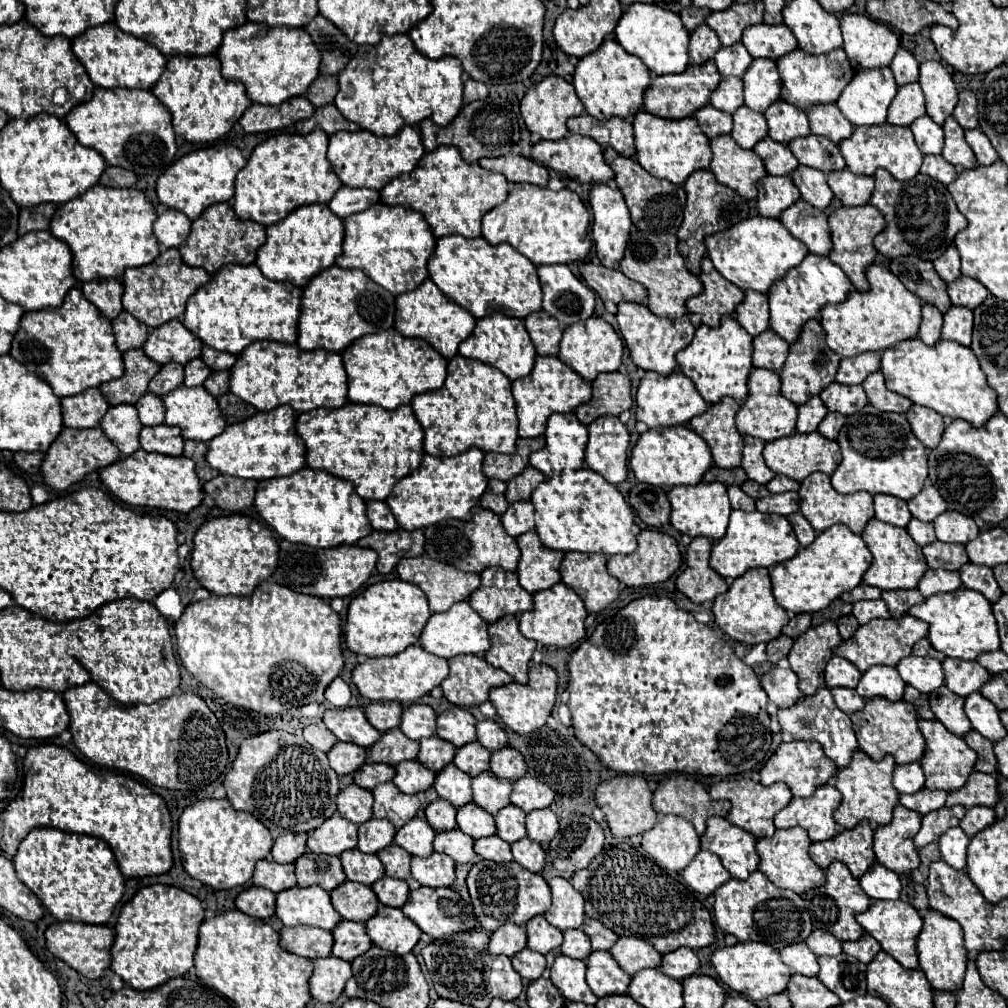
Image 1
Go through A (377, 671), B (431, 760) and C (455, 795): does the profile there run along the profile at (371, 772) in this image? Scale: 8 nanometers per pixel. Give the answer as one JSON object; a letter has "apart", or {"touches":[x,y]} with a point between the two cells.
{"A":"apart","B":"apart","C":"apart"}

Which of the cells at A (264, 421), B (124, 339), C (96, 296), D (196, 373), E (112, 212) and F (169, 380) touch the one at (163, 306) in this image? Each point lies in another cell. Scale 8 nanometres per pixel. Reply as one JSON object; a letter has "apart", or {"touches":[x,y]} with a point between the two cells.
{"A":"apart","B":{"touches":[137,319]},"C":{"touches":[122,294]},"D":"apart","E":{"touches":[139,266]},"F":"apart"}

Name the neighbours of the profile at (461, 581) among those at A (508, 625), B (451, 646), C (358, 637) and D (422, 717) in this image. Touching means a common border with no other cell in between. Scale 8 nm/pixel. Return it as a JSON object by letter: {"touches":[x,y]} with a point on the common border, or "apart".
{"A":"apart","B":{"touches":[450,607]},"C":{"touches":[421,589]},"D":"apart"}

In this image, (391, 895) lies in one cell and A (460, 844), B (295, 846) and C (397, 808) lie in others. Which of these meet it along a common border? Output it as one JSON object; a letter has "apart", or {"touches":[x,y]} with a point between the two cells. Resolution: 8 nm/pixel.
{"A":"apart","B":"apart","C":"apart"}

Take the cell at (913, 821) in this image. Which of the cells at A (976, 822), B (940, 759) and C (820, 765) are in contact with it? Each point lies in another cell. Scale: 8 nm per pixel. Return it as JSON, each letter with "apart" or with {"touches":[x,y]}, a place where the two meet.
{"A":"apart","B":"apart","C":"apart"}

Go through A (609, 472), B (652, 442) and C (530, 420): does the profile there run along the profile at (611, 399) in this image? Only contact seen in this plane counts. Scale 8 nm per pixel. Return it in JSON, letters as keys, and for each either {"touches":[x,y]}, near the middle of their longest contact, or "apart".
{"A":{"touches":[601,416]},"B":"apart","C":{"touches":[588,399]}}

